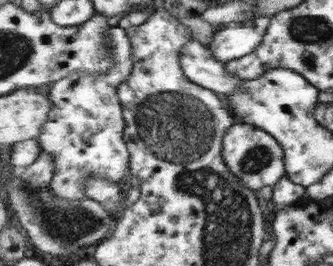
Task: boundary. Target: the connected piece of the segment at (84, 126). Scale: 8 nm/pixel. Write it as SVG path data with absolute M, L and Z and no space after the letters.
M113 27L108 31L108 43L113 45L110 49L115 65L113 70L103 75L77 71L48 88L53 107L38 140L42 151L55 158L55 175L49 187L58 198L89 198L84 188L89 176L109 178L122 183L126 183L129 176L132 154L128 150L128 140L124 138L127 121L124 119L119 91L120 86L135 71L136 62L132 56L132 40L127 30Z

